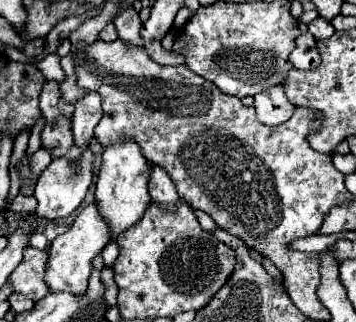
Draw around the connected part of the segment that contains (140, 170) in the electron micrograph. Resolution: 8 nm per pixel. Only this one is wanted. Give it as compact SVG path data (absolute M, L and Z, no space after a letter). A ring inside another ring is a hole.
M121 138L119 142L113 142L109 148L105 148L105 152L103 152L95 198L99 204L101 216L107 218L107 222L113 230L113 240L117 238L119 232L133 226L145 214L147 204L151 202L149 192L147 192L147 180L149 180L147 168L149 168L149 164L141 154L139 144L135 144L135 140L131 140L131 138Z

